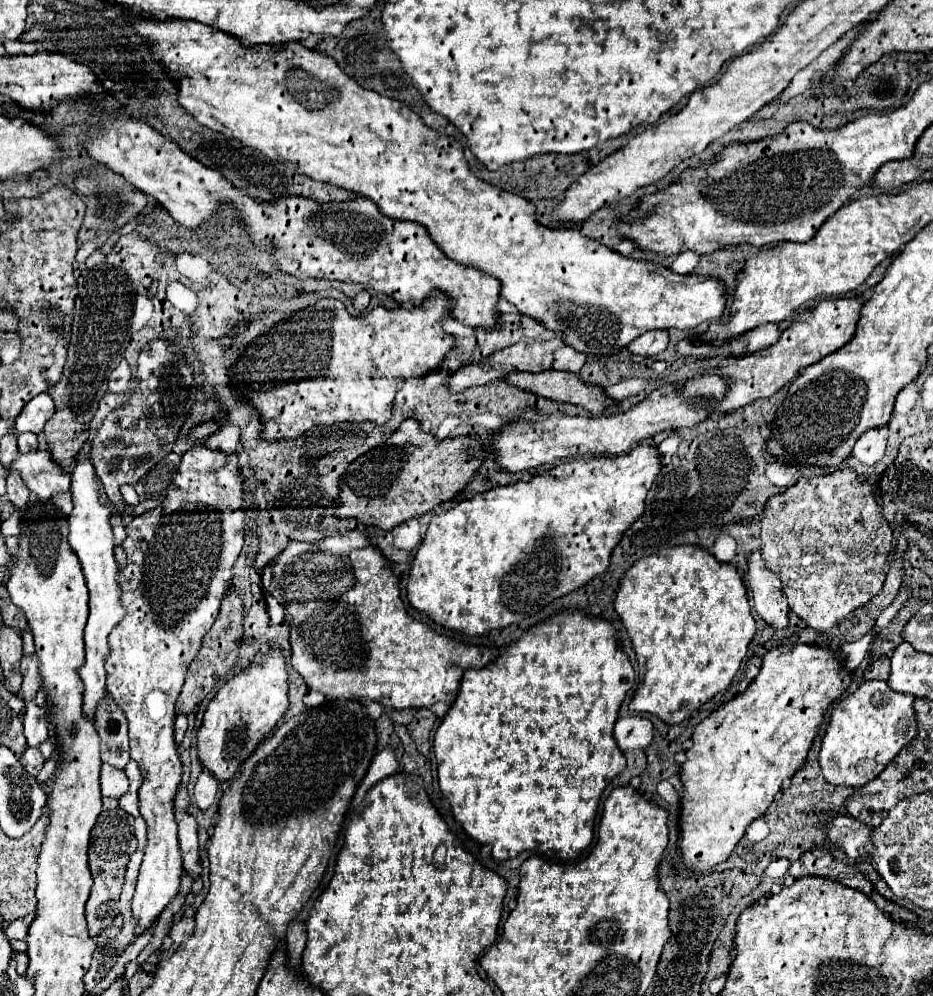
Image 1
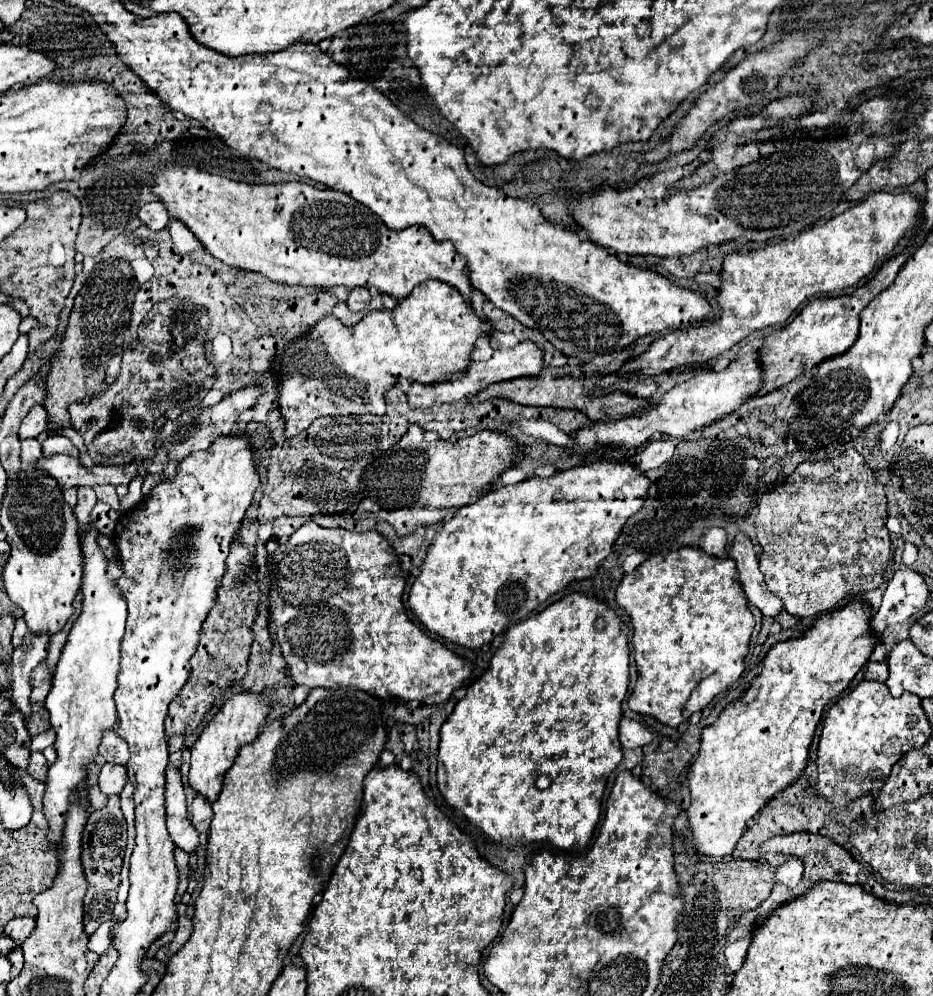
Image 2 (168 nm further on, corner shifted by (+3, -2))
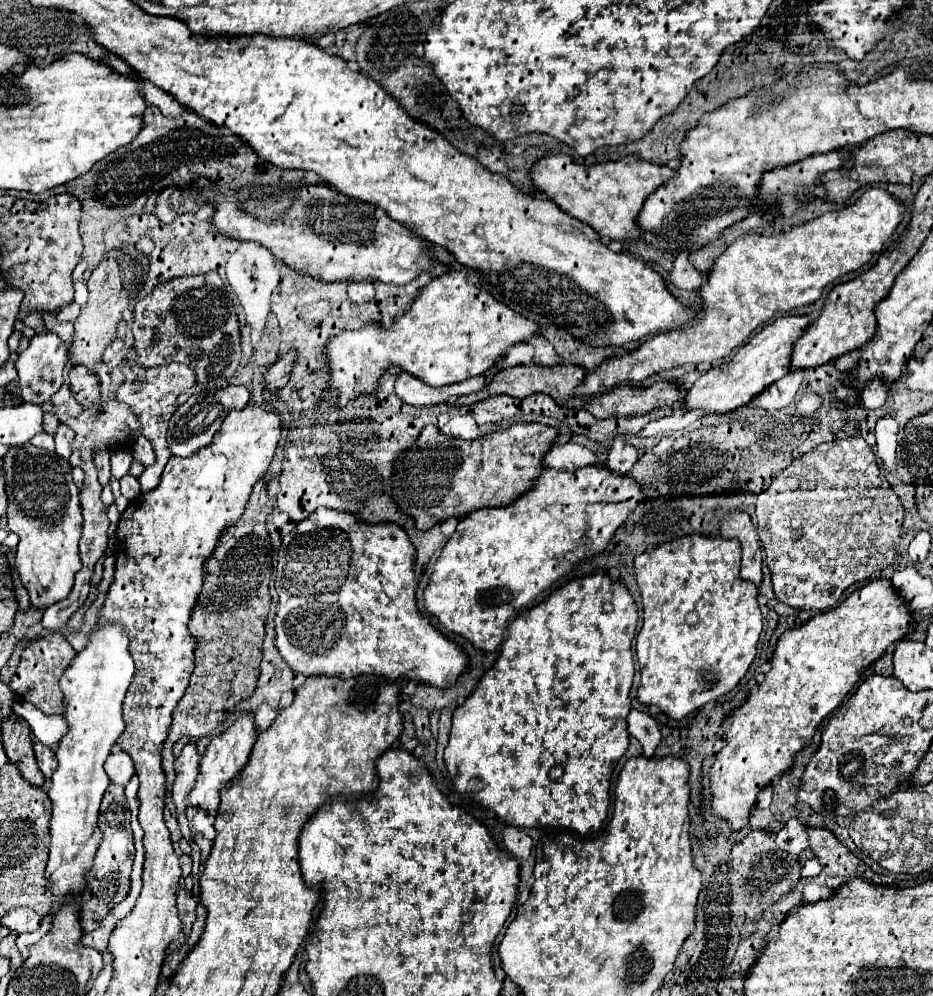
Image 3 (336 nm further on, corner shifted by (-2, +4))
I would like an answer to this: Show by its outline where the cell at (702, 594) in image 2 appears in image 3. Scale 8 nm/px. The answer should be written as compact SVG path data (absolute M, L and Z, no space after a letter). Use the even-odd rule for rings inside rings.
M685 535L635 557L635 577L643 599L643 627L635 641L641 667L637 699L643 705L657 705L665 715L683 719L735 689L745 677L755 659L763 617L757 605L759 589L755 583L739 577L739 561L739 541L719 535Z

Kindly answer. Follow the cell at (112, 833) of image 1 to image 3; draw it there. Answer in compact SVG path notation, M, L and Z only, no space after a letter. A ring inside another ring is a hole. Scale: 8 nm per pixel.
M109 785L105 795L103 795L103 803L101 803L101 813L99 813L99 827L105 833L105 839L101 843L101 847L97 849L95 855L95 863L93 869L89 873L89 885L83 893L83 901L81 901L81 913L79 913L79 923L83 933L91 933L97 929L97 925L105 919L105 915L117 905L121 903L131 887L131 865L133 865L133 857L135 857L135 847L133 847L133 833L129 827L131 821L131 811L123 793L121 785Z

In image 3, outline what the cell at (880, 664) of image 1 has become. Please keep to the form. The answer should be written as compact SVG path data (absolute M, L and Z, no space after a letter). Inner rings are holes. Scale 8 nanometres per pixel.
M885 653L881 659L877 659L875 665L873 665L873 669L875 669L875 673L889 677L889 675L893 673L893 667L891 667L891 653Z

